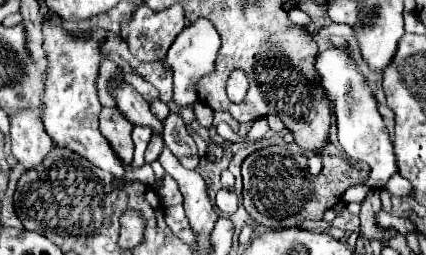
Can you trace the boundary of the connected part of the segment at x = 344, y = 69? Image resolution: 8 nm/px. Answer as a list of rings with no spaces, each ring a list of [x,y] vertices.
[[[330,48],[318,54],[316,72],[320,76],[320,84],[328,92],[328,98],[334,104],[334,112],[338,118],[338,142],[348,154],[350,160],[362,160],[372,170],[366,180],[370,188],[382,188],[392,174],[398,172],[398,164],[394,158],[394,144],[388,136],[384,120],[376,108],[376,100],[370,88],[364,84],[364,76],[356,70],[354,60],[350,58],[348,48]]]

